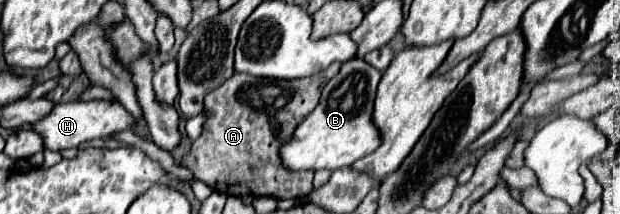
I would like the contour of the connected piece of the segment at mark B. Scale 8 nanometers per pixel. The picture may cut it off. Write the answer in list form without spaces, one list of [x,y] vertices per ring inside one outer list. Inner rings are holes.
[[[351,59],[351,63],[343,63],[337,77],[327,81],[323,87],[319,105],[295,129],[291,143],[283,145],[283,165],[293,171],[335,171],[339,167],[353,165],[357,159],[375,151],[381,145],[381,133],[373,123],[373,101],[379,79],[381,73],[363,59]]]

